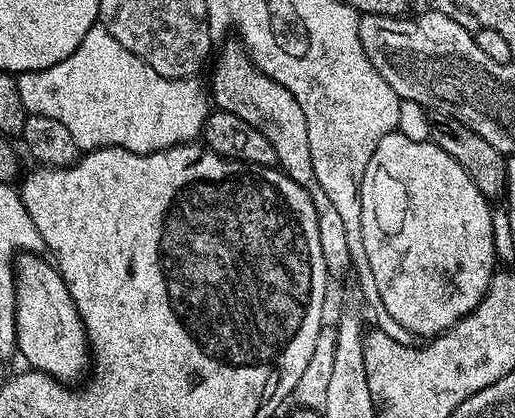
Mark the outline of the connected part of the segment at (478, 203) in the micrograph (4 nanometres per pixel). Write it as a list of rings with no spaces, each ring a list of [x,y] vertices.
[[[401,132],[386,134],[386,138],[382,138],[382,142],[378,142],[378,150],[374,150],[374,154],[370,158],[370,166],[366,166],[366,174],[362,178],[360,187],[360,201],[362,202],[362,246],[366,246],[366,258],[370,258],[370,274],[374,274],[374,286],[378,286],[382,306],[386,306],[386,310],[390,314],[390,318],[394,318],[394,322],[402,322],[405,333],[413,332],[416,336],[424,336],[420,338],[439,336],[441,332],[445,332],[447,328],[453,328],[462,317],[469,316],[479,306],[490,286],[492,274],[498,268],[494,229],[491,226],[493,205],[490,203],[489,197],[482,195],[478,186],[474,186],[470,174],[466,174],[466,170],[462,170],[459,162],[450,158],[450,154],[446,154],[446,150],[433,144],[431,139],[413,142]]]

